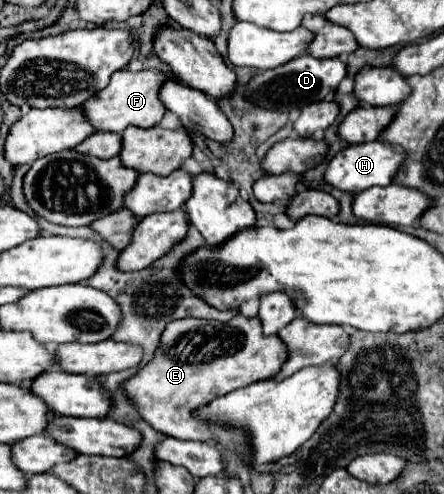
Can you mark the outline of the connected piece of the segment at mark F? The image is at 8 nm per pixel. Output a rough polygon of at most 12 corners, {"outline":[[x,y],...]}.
{"outline":[[121,69],[81,107],[97,131],[155,127],[157,69]]}

